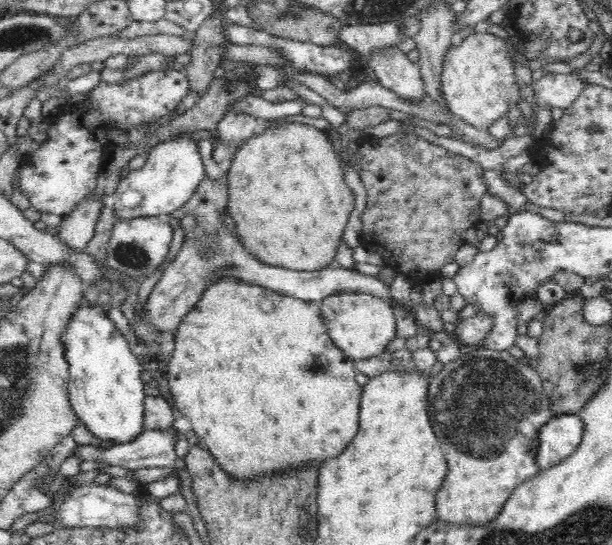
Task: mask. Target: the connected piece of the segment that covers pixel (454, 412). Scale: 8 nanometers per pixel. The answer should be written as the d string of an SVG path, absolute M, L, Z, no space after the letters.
M470 348L469 353L460 354L445 363L434 377L429 377L426 399L430 425L442 449L446 449L444 455L448 461L446 479L436 495L435 515L444 522L481 526L498 515L519 483L540 471L537 464L539 431L555 415L550 409L550 398L544 392L543 381L532 365L512 356L508 350Z

